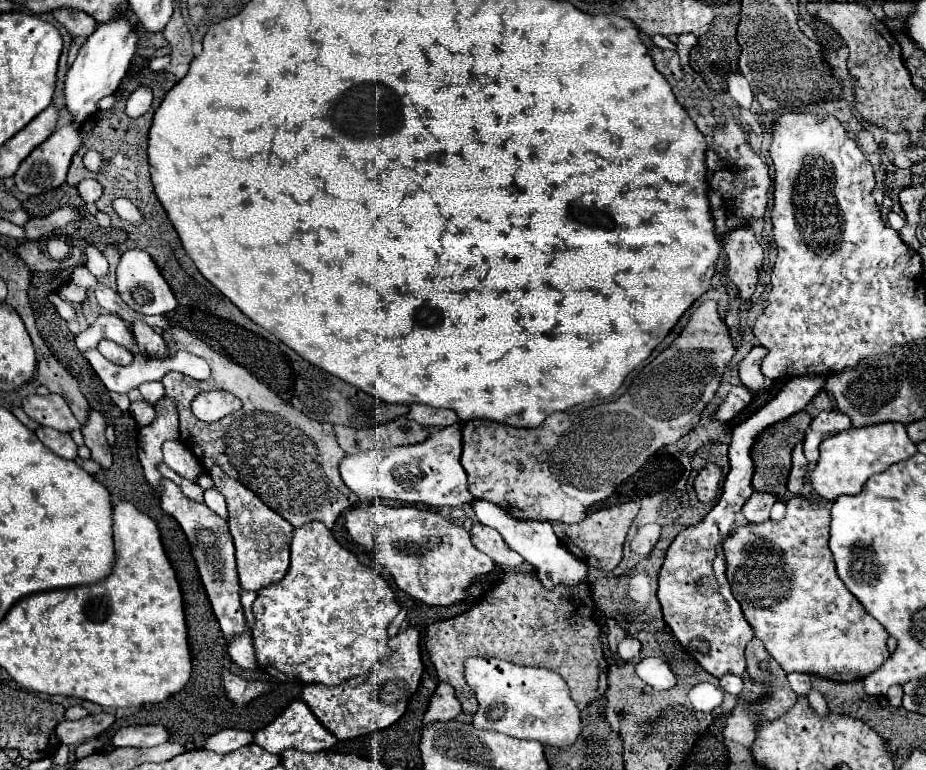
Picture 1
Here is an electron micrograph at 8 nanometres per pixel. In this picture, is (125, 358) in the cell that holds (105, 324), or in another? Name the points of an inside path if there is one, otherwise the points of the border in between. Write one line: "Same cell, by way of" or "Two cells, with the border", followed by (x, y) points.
Two cells, with the border (97, 348), (97, 345), (103, 339), (111, 340), (128, 348), (134, 356)

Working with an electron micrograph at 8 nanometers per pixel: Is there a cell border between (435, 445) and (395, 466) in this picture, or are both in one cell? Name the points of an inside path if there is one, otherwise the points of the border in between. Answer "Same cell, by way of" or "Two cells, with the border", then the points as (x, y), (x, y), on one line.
Same cell, by way of (414, 451)

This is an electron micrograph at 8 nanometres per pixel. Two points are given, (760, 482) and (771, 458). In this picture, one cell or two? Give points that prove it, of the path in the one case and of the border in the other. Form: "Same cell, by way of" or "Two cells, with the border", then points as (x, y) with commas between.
Same cell, by way of (762, 469)

